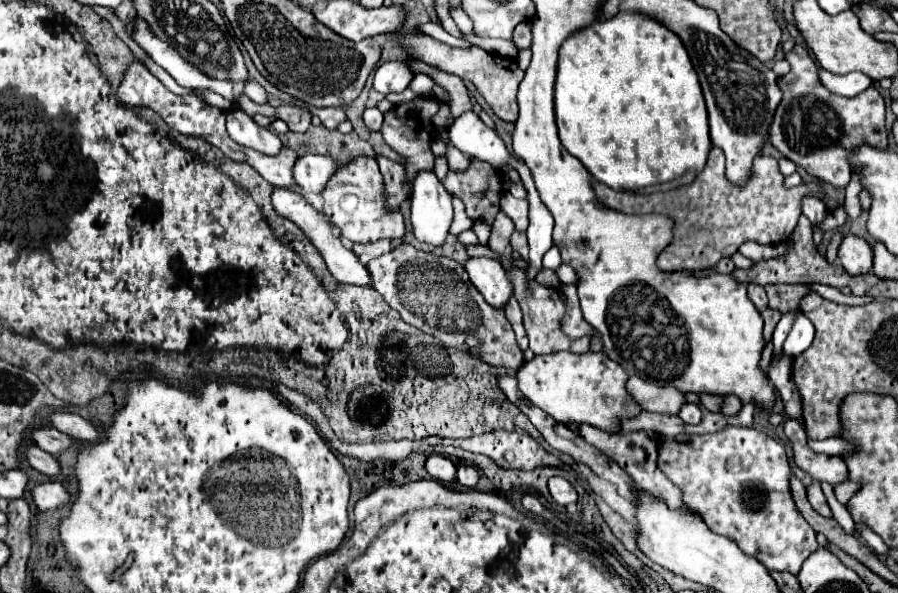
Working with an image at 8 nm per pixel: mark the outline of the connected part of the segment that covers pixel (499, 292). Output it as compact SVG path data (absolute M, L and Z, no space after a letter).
M471 257L465 263L465 269L469 273L469 281L479 289L479 293L485 297L489 305L505 307L513 293L513 287L507 279L501 261L487 257Z

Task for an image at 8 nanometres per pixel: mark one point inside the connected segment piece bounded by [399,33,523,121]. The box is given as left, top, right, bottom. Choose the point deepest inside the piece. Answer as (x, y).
(497, 78)

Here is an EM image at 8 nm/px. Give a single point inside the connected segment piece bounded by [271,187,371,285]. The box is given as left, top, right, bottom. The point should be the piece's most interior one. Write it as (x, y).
(291, 205)

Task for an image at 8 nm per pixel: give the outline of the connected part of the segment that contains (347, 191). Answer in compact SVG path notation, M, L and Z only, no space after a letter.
M355 157L345 165L337 167L337 173L329 177L329 185L321 191L323 211L327 219L339 229L341 237L353 243L373 243L379 239L399 239L405 233L405 223L401 213L385 211L383 201L383 181L373 157Z

